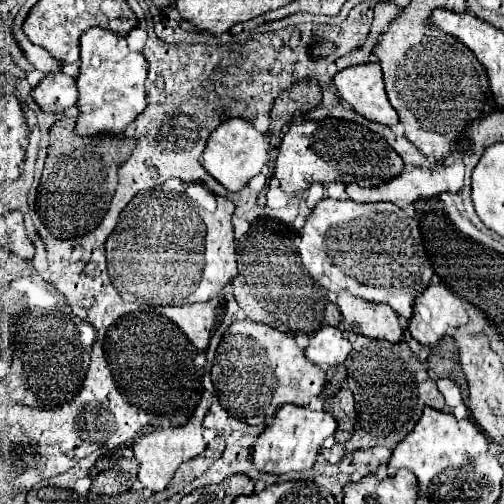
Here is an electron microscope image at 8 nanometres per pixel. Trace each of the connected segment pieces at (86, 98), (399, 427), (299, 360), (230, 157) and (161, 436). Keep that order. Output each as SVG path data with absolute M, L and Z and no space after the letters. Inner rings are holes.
M90 28L80 38L80 74L78 84L78 120L76 134L88 138L122 136L126 126L146 108L144 80L148 64L144 54L132 52L126 46L126 38L104 28Z
M348 334L348 340L352 344L352 352L344 366L348 372L348 388L356 400L354 434L366 424L366 448L394 448L420 420L424 406L444 410L444 396L404 340L400 344L388 344L360 334Z
M252 320L234 322L226 328L216 350L212 380L228 380L216 382L224 384L224 388L216 388L216 396L230 416L250 426L268 424L274 412L284 404L308 406L310 398L318 396L326 382L322 368L306 360L302 348L296 346L290 334L282 334L268 324L254 324Z
M230 118L224 124L220 124L216 132L212 132L212 136L208 138L208 144L200 156L202 168L214 180L218 180L228 192L242 190L252 176L262 172L266 160L268 160L266 138L248 120L240 120L240 118Z
M200 404L200 406L196 406L192 418L186 424L166 428L162 432L146 434L146 436L142 436L134 442L132 450L134 450L136 460L140 462L138 480L144 484L144 488L150 488L154 492L164 490L168 486L168 482L172 480L176 468L182 462L188 462L188 460L192 460L192 458L196 458L198 454L204 452L204 448L206 448L206 444L202 440L202 420L204 420L204 416L206 416L206 404ZM150 474L152 474L152 480L150 480Z

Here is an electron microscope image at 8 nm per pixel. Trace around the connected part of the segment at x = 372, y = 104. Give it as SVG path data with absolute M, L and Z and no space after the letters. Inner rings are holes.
M360 64L340 70L334 76L334 86L338 98L366 120L384 126L398 124L398 114L386 98L380 64Z

